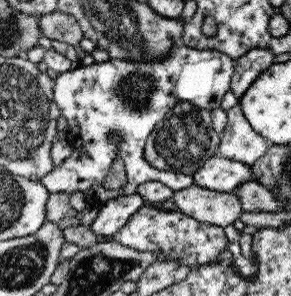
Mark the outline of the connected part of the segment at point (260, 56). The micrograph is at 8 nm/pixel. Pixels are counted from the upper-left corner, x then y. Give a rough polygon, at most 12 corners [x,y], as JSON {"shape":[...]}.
{"shape":[[253,46],[237,58],[230,89],[243,92],[274,63],[270,48]]}

